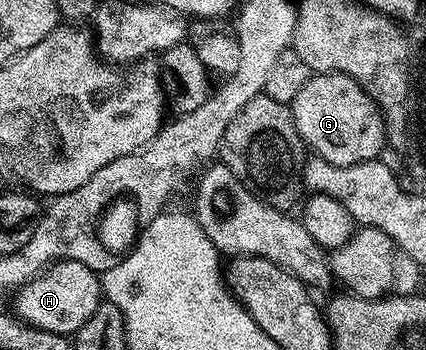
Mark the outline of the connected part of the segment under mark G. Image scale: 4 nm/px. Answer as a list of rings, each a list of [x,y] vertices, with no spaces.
[[[314,73],[297,91],[294,100],[289,103],[290,113],[296,123],[296,131],[300,131],[302,142],[317,156],[333,165],[355,165],[372,161],[383,156],[382,148],[387,148],[388,134],[386,120],[382,117],[378,105],[363,93],[360,83],[346,73]]]

